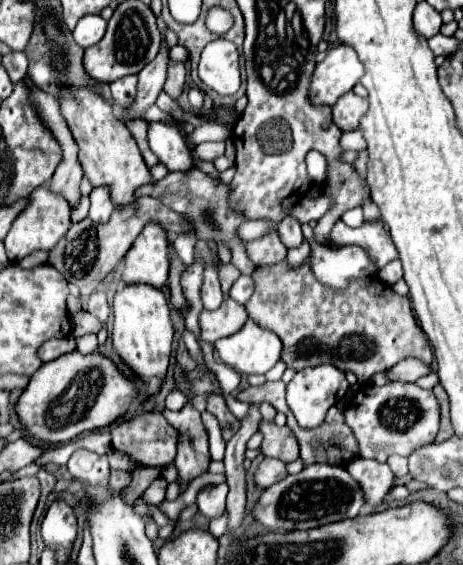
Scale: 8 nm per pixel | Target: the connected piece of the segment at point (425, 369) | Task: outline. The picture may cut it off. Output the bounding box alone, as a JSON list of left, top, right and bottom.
[390,358,436,382]

